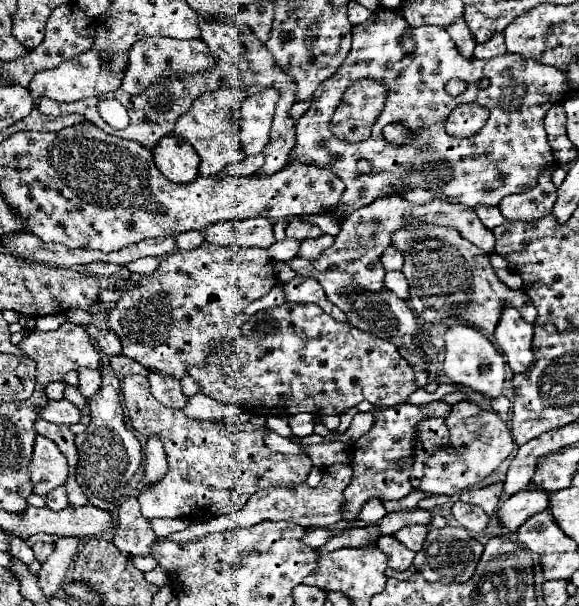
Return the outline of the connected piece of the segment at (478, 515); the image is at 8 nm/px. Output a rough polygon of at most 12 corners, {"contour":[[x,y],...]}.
{"contour":[[454,503],[452,515],[464,529],[482,533],[490,517],[478,505]]}

